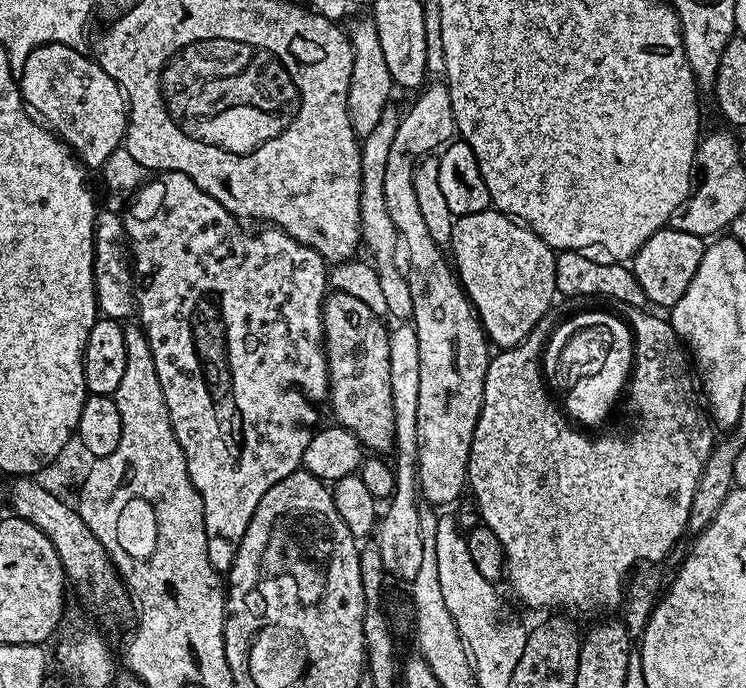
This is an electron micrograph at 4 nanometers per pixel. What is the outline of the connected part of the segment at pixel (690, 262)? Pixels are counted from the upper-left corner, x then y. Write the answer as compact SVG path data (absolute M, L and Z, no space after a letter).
M667 226L659 228L630 260L632 273L636 275L638 286L642 286L645 301L649 305L657 304L664 308L660 310L672 309L678 298L686 294L686 286L690 286L690 278L694 278L698 262L702 262L705 247L705 241L694 234L686 234Z

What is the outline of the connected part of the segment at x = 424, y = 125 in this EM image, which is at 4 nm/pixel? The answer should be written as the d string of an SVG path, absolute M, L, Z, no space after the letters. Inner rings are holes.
M444 82L429 83L417 96L420 97L409 106L408 113L405 111L400 117L398 134L394 134L394 143L390 145L390 158L386 158L386 178L382 182L382 190L386 190L386 210L397 233L402 237L403 247L404 244L408 247L406 275L410 298L414 298L410 320L411 323L416 323L416 360L420 363L420 377L414 386L414 392L418 396L418 492L429 505L436 506L454 503L459 498L460 491L465 491L474 426L478 422L484 401L484 379L490 359L490 344L471 300L454 275L453 265L445 249L434 242L426 226L426 218L422 218L422 206L418 206L418 194L414 190L417 165L429 154L447 145L456 132L448 85Z

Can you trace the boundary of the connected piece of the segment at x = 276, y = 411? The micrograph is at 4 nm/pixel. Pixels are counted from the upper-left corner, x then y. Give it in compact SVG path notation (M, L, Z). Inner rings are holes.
M161 172L144 181L131 197L132 205L128 213L123 213L124 230L127 239L132 239L130 256L134 261L134 291L138 323L144 329L150 342L150 354L154 354L154 370L158 370L158 382L166 398L170 422L182 446L186 458L188 473L192 485L198 490L204 507L204 525L206 526L206 554L210 554L210 566L221 574L232 569L242 534L258 510L258 502L270 486L282 482L290 473L301 467L306 446L310 446L312 433L316 431L320 420L320 403L329 399L328 359L324 357L324 298L330 288L330 268L323 256L310 246L299 244L290 238L283 228L275 226L261 227L261 232L247 232L241 221L226 210L210 194L206 194L186 174L181 172Z

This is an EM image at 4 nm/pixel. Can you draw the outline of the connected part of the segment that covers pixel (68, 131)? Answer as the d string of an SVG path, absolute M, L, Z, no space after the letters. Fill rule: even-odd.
M65 44L38 46L26 58L18 73L18 83L25 105L57 136L66 138L81 165L88 170L100 170L110 154L125 143L128 101L123 88L106 74L104 67L84 54Z

